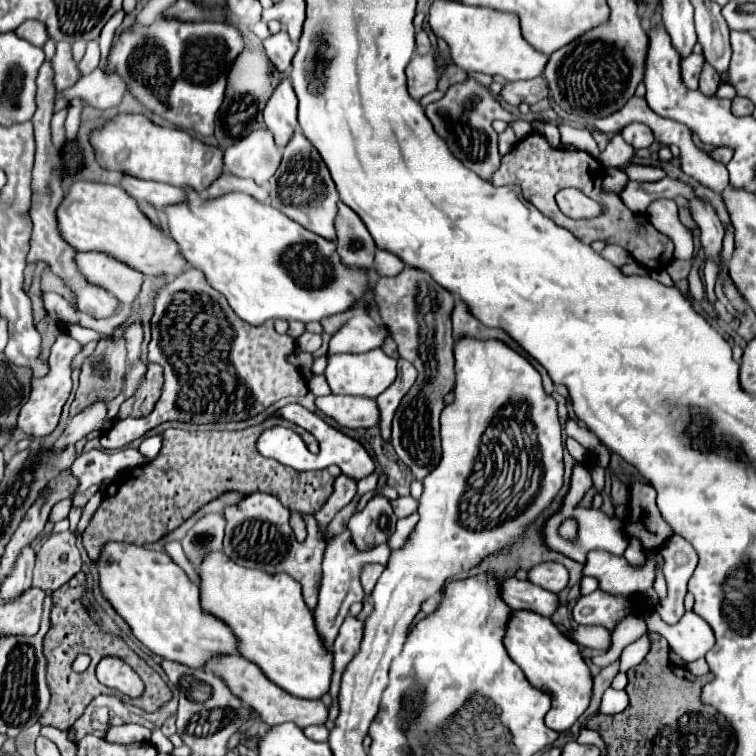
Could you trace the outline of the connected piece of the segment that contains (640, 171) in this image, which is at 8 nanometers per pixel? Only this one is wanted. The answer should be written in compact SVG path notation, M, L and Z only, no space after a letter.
M629 164L623 168L629 180L639 180L639 182L657 182L665 178L665 170L659 166L643 166L643 164Z

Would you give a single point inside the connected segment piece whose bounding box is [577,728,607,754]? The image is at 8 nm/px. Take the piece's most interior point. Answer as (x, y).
(587, 736)

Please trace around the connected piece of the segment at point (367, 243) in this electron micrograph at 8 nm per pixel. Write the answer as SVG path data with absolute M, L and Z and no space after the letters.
M339 202L337 214L337 252L343 258L345 266L353 266L359 270L371 270L375 242L367 232L361 218L343 202Z

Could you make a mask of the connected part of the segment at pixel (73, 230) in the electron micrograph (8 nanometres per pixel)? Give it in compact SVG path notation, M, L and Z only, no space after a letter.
M75 182L59 204L55 216L59 222L59 234L63 234L63 240L75 250L99 250L111 254L113 258L149 276L177 276L189 266L169 234L153 226L151 220L143 216L137 202L121 186Z

